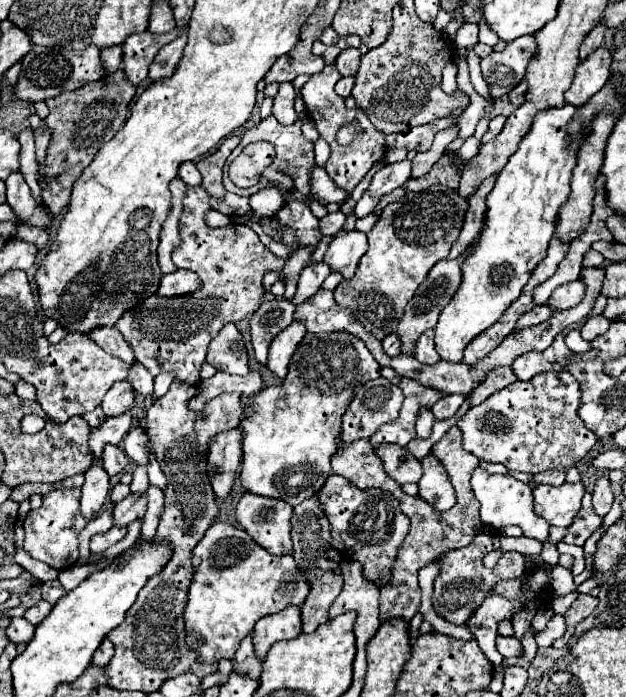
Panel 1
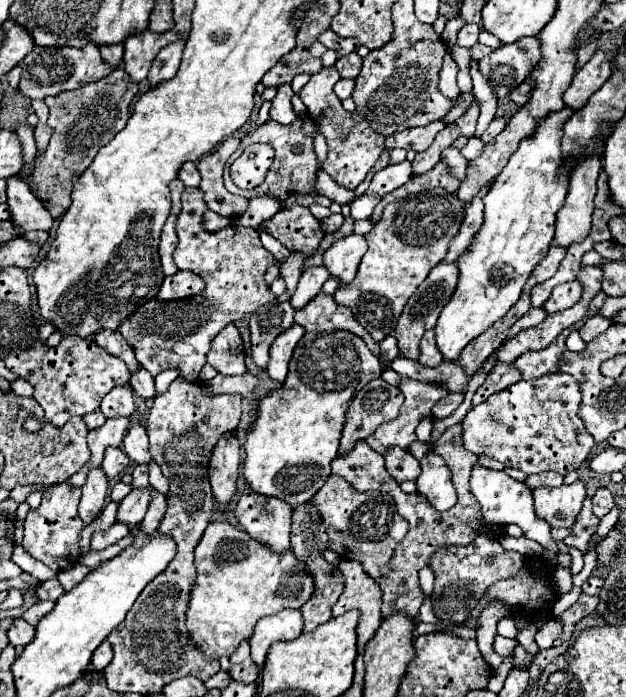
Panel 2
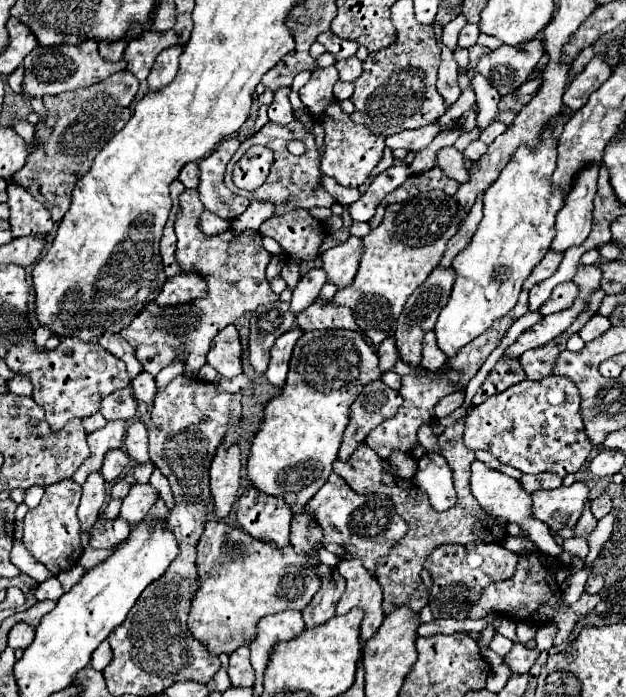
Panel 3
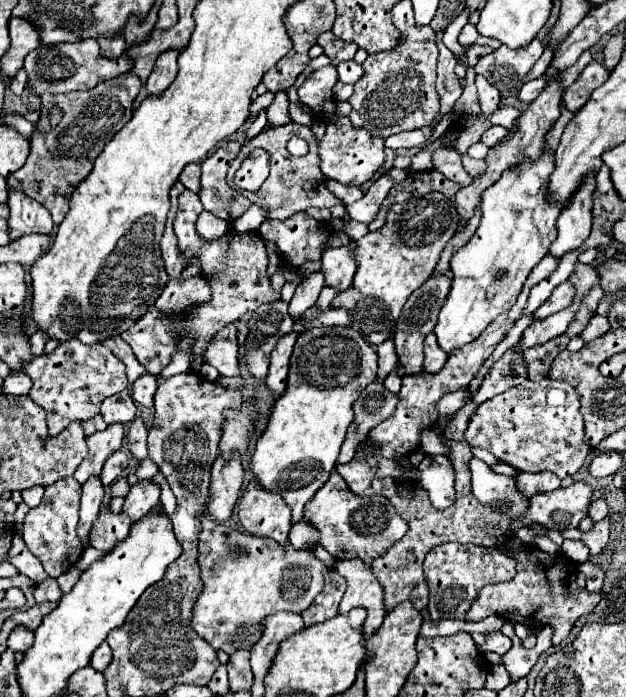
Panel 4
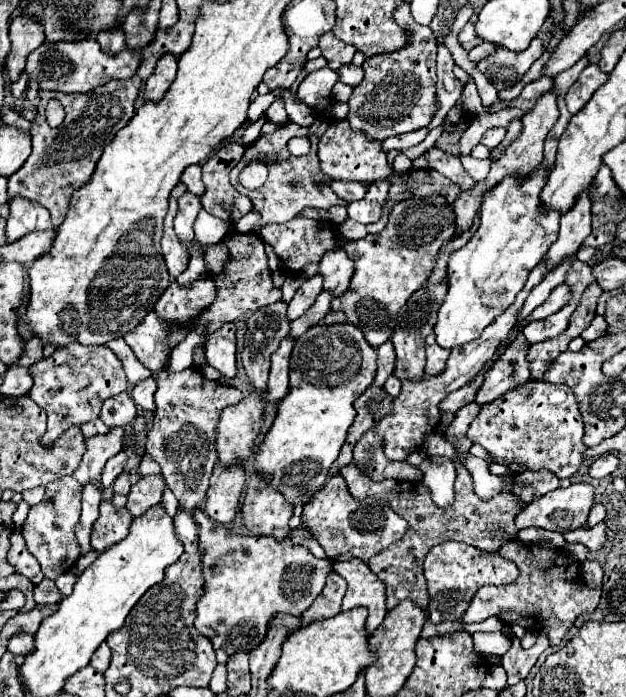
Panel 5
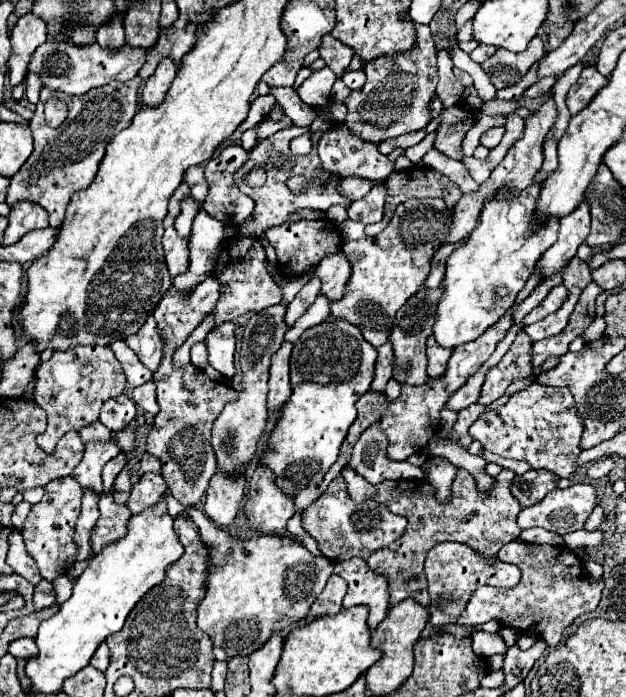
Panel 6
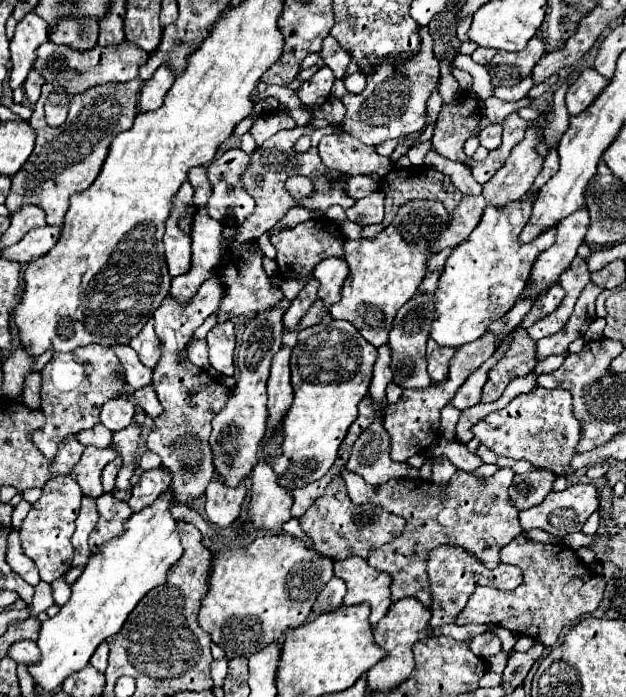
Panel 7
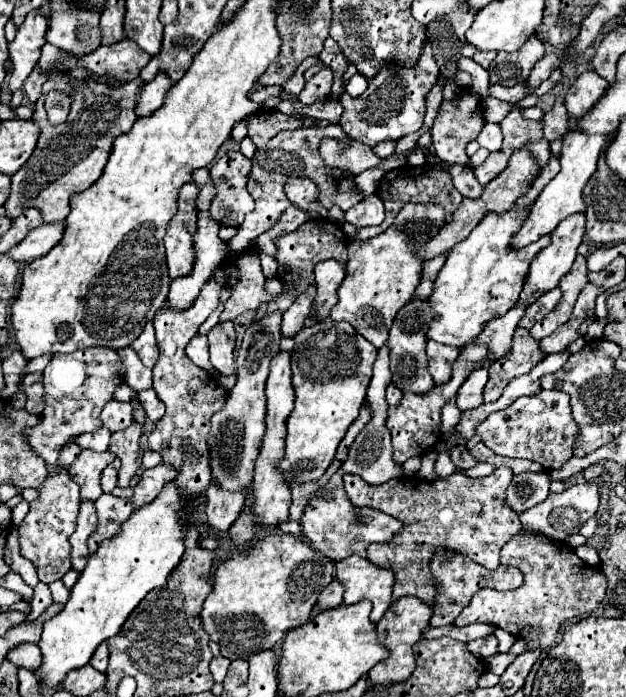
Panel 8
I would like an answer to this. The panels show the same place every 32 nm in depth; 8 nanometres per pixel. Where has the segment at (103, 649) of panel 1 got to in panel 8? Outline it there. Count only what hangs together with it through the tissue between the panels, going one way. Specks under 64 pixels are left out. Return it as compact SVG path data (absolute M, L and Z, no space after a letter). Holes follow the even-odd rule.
M100 644L100 648L96 648L94 656L92 656L92 666L98 670L98 672L106 672L106 666L108 666L108 644Z

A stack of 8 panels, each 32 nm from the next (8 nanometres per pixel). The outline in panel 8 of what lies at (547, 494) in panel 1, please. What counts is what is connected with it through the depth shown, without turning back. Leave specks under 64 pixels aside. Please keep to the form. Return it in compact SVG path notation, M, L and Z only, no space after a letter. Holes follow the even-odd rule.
M588 482L588 484L576 484L564 490L562 494L550 494L542 504L526 510L520 514L520 522L524 530L538 530L546 534L548 538L554 540L564 540L570 534L580 532L584 522L594 516L598 510L598 484Z

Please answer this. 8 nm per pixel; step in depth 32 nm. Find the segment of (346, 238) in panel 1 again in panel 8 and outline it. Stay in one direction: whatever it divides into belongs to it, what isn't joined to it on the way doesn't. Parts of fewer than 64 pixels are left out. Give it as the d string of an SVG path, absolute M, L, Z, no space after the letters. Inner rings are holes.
M324 260L320 264L316 264L314 268L316 274L316 320L324 320L328 318L330 308L336 304L338 300L338 288L346 276L346 264L340 264L336 260Z

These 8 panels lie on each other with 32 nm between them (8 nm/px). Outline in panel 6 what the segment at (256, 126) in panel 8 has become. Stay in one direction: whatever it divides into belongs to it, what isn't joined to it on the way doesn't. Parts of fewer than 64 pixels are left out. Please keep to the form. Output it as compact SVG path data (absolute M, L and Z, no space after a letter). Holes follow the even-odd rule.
M284 116L282 120L270 120L270 118L264 118L260 124L258 124L258 140L264 140L268 136L272 136L274 132L278 132L280 128L288 128L292 126L292 120L288 116Z

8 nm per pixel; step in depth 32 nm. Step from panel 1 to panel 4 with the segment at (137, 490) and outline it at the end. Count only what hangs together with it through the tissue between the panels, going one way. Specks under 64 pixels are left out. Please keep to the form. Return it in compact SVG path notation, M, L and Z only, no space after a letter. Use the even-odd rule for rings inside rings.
M150 458L142 460L142 462L138 464L138 468L136 468L136 476L138 476L138 480L152 478L156 472L158 472L158 466L156 466L156 464L154 464Z

